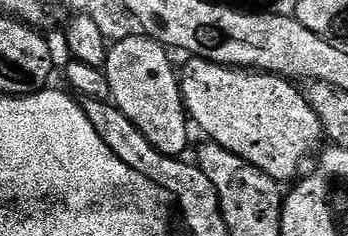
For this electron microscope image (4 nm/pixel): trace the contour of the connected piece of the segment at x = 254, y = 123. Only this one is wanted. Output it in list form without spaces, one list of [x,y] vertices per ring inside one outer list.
[[[191,58],[186,61],[188,64],[181,68],[181,83],[183,86],[183,105],[187,108],[188,117],[192,121],[199,123],[199,128],[204,132],[208,141],[214,142],[222,146],[225,150],[229,150],[233,154],[239,156],[243,160],[248,160],[253,166],[257,166],[265,174],[269,174],[274,180],[282,181],[283,176],[291,176],[295,172],[295,167],[298,166],[299,160],[303,160],[307,156],[307,151],[318,142],[319,139],[324,139],[325,133],[323,130],[323,121],[319,119],[318,111],[307,101],[306,95],[302,91],[298,92],[296,85],[292,81],[270,74],[252,74],[247,70],[238,68],[222,68],[220,64],[213,64],[208,60],[200,60]]]

